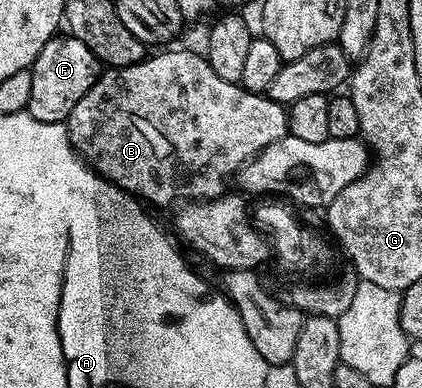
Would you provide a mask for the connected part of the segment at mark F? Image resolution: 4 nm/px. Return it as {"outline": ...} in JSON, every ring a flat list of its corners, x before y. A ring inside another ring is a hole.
{"outline":[[55,36,48,40,48,44,44,44,40,56,36,56,29,71,32,76,32,93,28,95,26,113,41,122,65,123,72,108,80,104,80,96,84,96,84,92,96,84,100,63,88,44,80,44,80,40,69,36]]}

